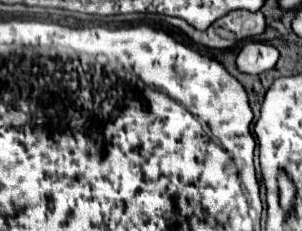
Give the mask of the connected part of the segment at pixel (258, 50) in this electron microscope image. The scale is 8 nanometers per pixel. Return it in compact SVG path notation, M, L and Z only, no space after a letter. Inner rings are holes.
M247 43L239 51L235 65L241 73L259 75L273 69L277 59L279 59L279 51L275 47L265 45L265 43Z

